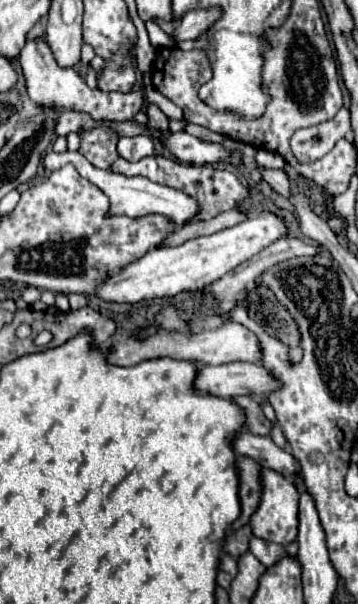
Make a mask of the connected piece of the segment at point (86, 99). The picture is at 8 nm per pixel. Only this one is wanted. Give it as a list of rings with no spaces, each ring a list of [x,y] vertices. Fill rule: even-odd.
[[[36,38],[36,40],[28,40],[24,44],[24,48],[20,50],[20,66],[24,70],[24,78],[26,78],[26,86],[28,86],[28,96],[42,106],[58,106],[64,110],[80,110],[80,112],[88,112],[90,116],[98,118],[98,120],[126,120],[126,118],[134,118],[142,104],[144,104],[144,88],[138,90],[130,90],[126,94],[122,92],[104,92],[100,88],[92,90],[86,86],[86,82],[82,80],[82,76],[74,70],[74,68],[62,68],[56,64],[50,46],[46,44],[44,38]]]

